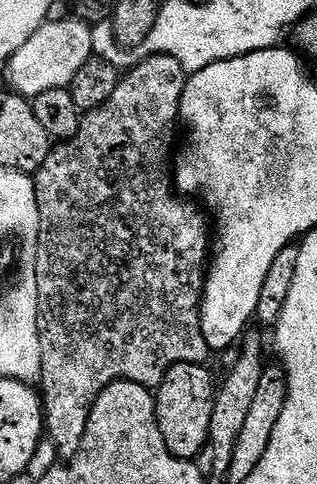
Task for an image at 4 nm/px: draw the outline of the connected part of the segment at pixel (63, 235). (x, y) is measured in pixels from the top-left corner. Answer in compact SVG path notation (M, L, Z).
M155 54L136 61L120 77L113 96L101 108L88 110L80 117L79 131L73 137L60 141L48 152L48 159L33 175L35 195L39 205L39 249L35 256L37 272L37 296L39 297L39 335L41 336L41 387L43 404L43 425L46 437L51 437L60 459L75 458L83 443L85 428L97 396L114 382L136 382L148 388L161 384L167 369L182 362L206 363L209 357L207 341L201 332L199 307L203 305L203 283L205 267L209 262L209 222L199 215L200 207L188 200L175 188L171 145L175 142L175 122L180 121L181 96L189 75L186 70L169 56Z

